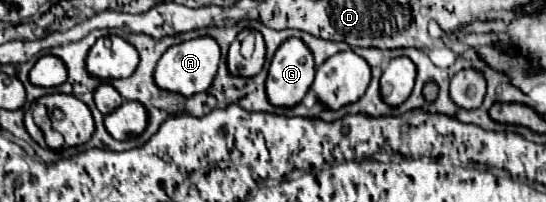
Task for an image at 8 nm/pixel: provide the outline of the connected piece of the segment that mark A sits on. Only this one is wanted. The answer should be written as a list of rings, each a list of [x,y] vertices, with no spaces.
[[[205,35],[205,37],[183,41],[179,45],[169,47],[163,53],[163,57],[159,59],[157,69],[155,69],[155,83],[161,89],[173,91],[173,93],[183,93],[185,97],[191,97],[203,89],[209,89],[211,81],[215,79],[217,67],[219,67],[219,59],[221,59],[221,49],[213,37]]]

